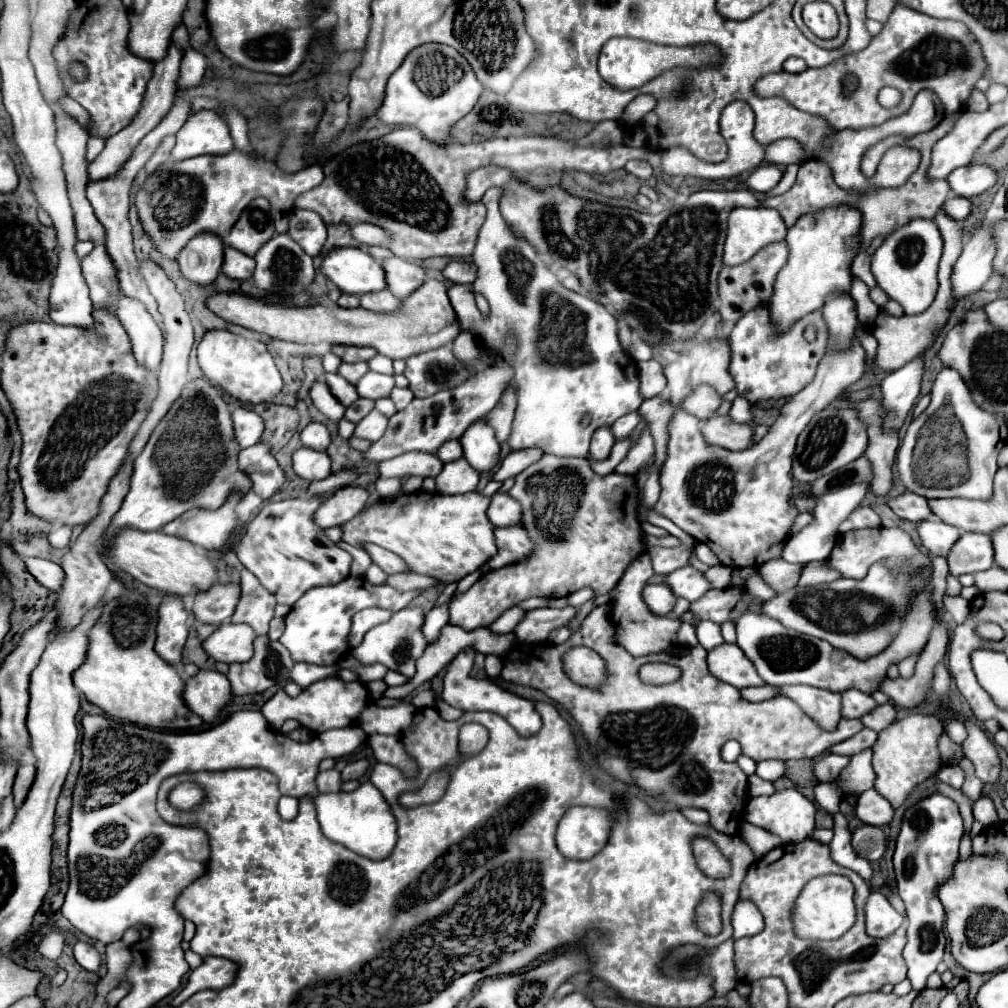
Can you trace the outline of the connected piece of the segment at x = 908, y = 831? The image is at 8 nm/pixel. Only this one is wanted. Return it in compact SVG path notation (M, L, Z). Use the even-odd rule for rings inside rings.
M936 792L928 798L922 798L904 812L894 850L894 872L898 894L906 906L908 942L904 948L904 960L908 966L908 980L912 982L914 990L922 990L926 978L936 972L936 966L942 962L946 944L942 924L946 914L938 900L938 888L950 878L950 872L954 872L960 838L962 818L958 804L944 794Z

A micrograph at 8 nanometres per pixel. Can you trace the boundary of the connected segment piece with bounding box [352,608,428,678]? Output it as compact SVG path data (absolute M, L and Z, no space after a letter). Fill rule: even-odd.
M422 608L398 610L392 614L392 618L388 622L374 626L364 636L364 642L352 650L352 656L364 666L380 662L380 664L388 664L390 670L396 670L396 672L404 674L406 678L412 678L416 672L416 668L414 668L416 658L420 658L424 648L428 646L424 634L422 634L422 624L424 624L424 610Z

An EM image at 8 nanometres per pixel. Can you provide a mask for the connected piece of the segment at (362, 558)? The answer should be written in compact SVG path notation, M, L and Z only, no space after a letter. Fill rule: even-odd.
M339 542L337 544L340 548L344 549L353 557L353 561L350 568L350 575L353 577L362 576L368 567L372 564L372 560L369 555L359 548L349 545L345 542Z

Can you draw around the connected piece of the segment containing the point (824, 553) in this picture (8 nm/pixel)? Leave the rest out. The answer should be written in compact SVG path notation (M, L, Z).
M854 484L854 486L843 486L836 485L829 489L826 494L822 496L816 496L816 508L814 508L814 522L808 524L806 528L802 528L798 534L794 534L788 542L786 542L786 548L784 548L784 554L782 554L782 560L786 562L792 562L792 564L810 564L810 562L818 562L818 560L826 560L830 556L830 552L834 550L834 544L838 542L838 526L856 510L856 506L860 506L864 494L866 494L866 484Z

